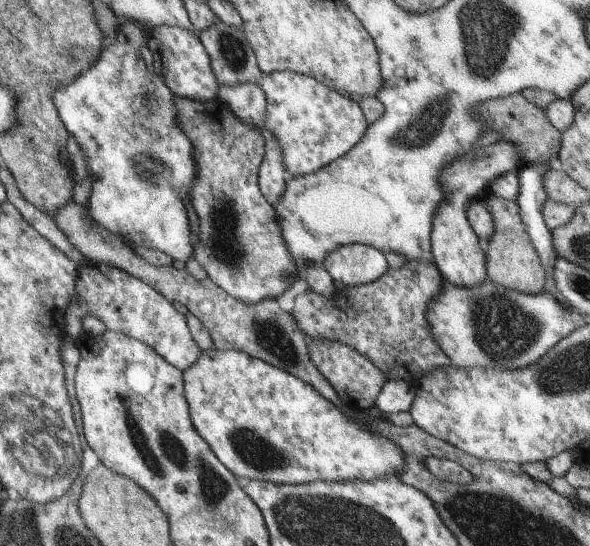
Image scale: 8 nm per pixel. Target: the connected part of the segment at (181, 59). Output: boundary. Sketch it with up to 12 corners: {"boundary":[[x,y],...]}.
{"boundary":[[154,26],[153,67],[177,98],[217,100],[212,58],[194,29]]}

